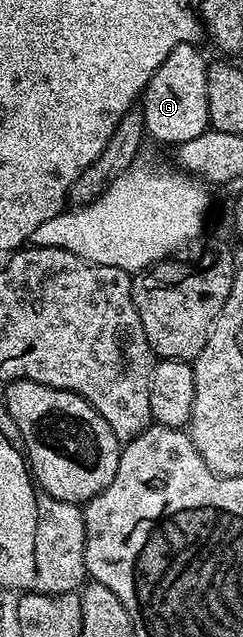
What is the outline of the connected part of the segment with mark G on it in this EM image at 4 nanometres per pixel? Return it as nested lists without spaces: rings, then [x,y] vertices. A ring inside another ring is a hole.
[[[184,42],[154,72],[148,81],[148,87],[142,95],[144,111],[144,128],[149,139],[157,138],[160,142],[179,144],[186,140],[194,140],[202,131],[209,129],[208,97],[206,96],[206,76],[208,66],[197,47],[190,42]]]

